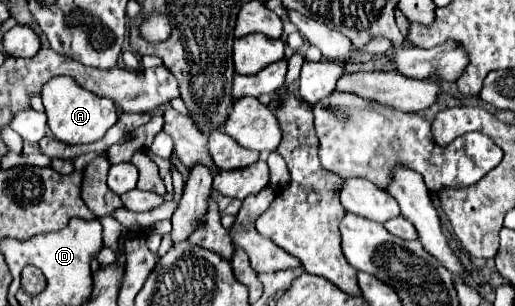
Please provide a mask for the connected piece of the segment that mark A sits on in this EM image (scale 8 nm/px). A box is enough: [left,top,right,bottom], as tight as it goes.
[42,78,118,144]

